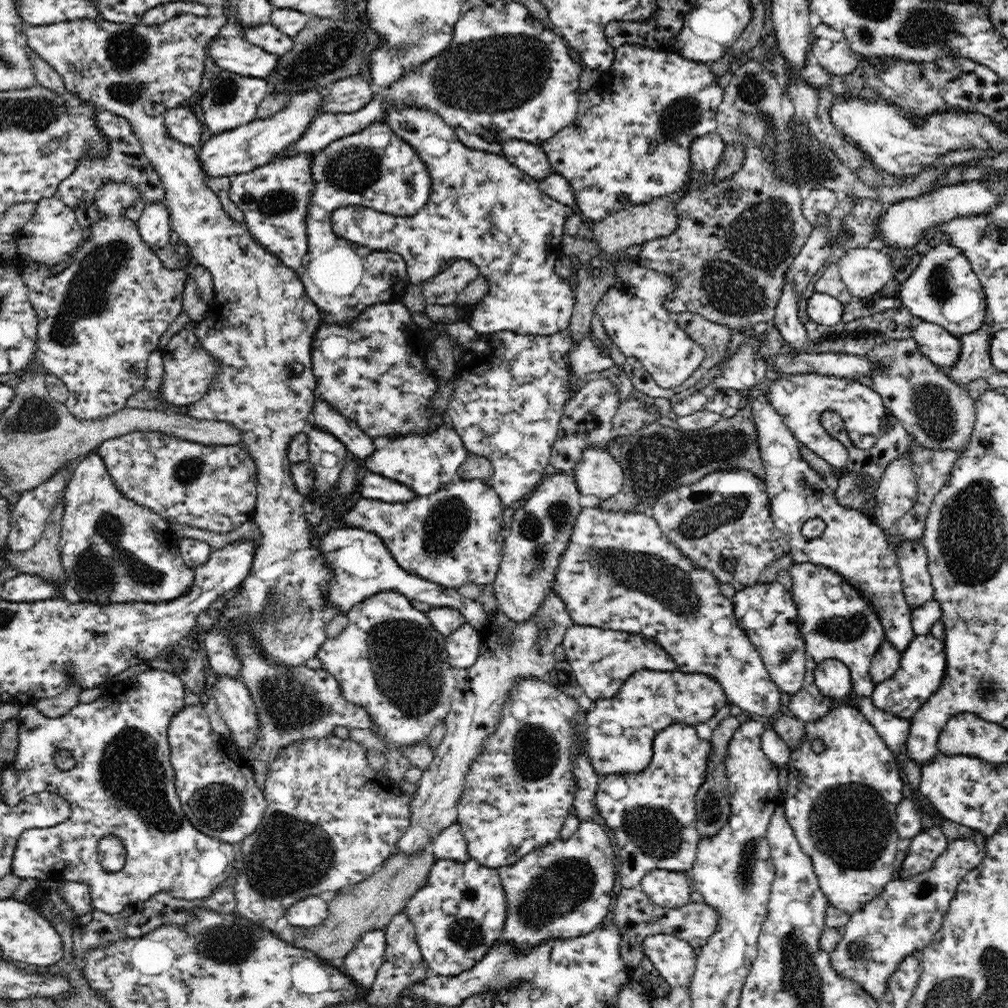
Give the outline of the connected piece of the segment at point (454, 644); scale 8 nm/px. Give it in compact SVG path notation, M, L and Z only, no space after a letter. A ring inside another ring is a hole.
M465 622L445 639L445 649L454 668L466 669L476 662L480 654L480 637L475 628Z

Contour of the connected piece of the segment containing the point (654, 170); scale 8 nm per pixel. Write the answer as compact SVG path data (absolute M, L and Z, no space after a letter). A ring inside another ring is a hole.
M637 44L622 45L615 49L615 62L612 64L612 68L602 71L601 74L602 76L596 82L598 88L592 88L586 94L581 94L576 120L541 144L553 172L568 179L574 193L574 207L580 215L584 215L589 223L598 222L623 210L624 204L627 204L628 201L635 204L648 203L652 202L652 198L660 198L661 195L672 194L676 190L684 190L684 186L688 186L688 178L692 178L693 165L690 158L690 146L698 136L710 134L717 129L716 112L718 105L723 101L724 94L723 84L711 72L709 65L688 60L677 52L669 53Z

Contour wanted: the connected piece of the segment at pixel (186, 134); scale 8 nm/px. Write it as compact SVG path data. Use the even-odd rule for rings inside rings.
M174 107L165 112L164 125L174 140L188 146L194 146L202 138L202 124L196 114L188 107Z

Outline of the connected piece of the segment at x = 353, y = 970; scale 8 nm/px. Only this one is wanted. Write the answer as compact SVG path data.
M385 930L369 931L356 943L338 968L359 986L371 988L386 954Z

